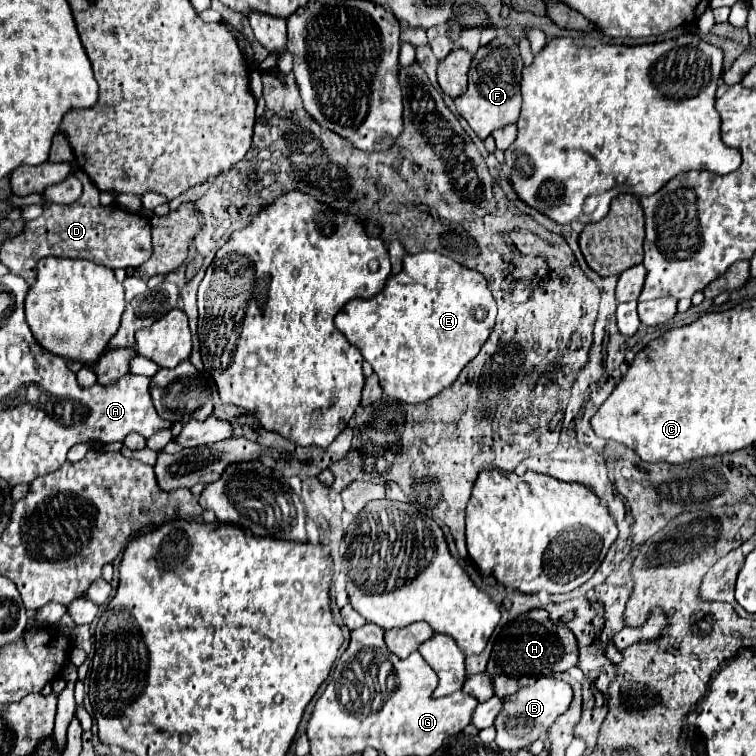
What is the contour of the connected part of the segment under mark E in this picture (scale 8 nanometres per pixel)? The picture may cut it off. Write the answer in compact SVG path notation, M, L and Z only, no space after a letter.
M419 252L403 258L403 270L387 278L383 292L375 294L373 298L357 298L347 302L335 316L335 326L373 366L385 396L405 404L421 404L457 380L461 370L479 354L481 346L489 338L495 318L495 298L479 272L463 268L439 252Z

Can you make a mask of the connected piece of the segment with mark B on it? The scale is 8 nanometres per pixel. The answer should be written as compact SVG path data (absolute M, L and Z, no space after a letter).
M539 678L531 686L523 686L515 696L505 698L505 710L495 720L497 730L497 746L503 750L517 750L531 746L549 726L557 720L557 716L565 714L573 700L573 688L557 678Z

